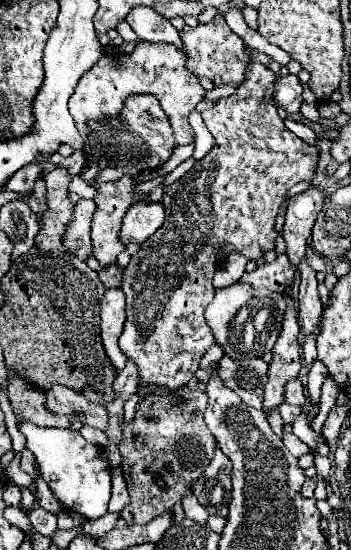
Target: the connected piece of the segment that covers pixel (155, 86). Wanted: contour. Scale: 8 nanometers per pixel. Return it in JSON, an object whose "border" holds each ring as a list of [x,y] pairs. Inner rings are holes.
{"border":[[[137,43],[131,55],[103,55],[89,73],[85,73],[75,93],[69,99],[69,111],[79,127],[79,131],[87,129],[89,119],[105,119],[117,117],[119,109],[123,107],[125,97],[129,95],[155,95],[169,115],[171,127],[175,131],[177,145],[189,145],[195,141],[193,129],[187,123],[189,113],[195,109],[199,101],[205,97],[205,89],[199,85],[199,79],[185,69],[185,57],[175,45],[167,43]]]}

